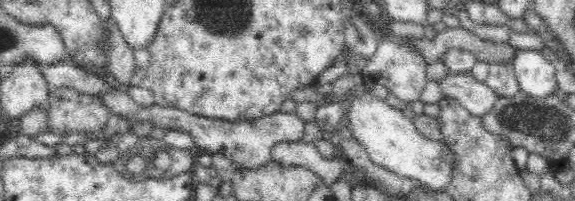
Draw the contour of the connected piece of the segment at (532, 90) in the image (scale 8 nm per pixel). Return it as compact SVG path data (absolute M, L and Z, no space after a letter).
M520 50L510 65L518 91L529 98L547 99L559 89L555 67L539 50Z

